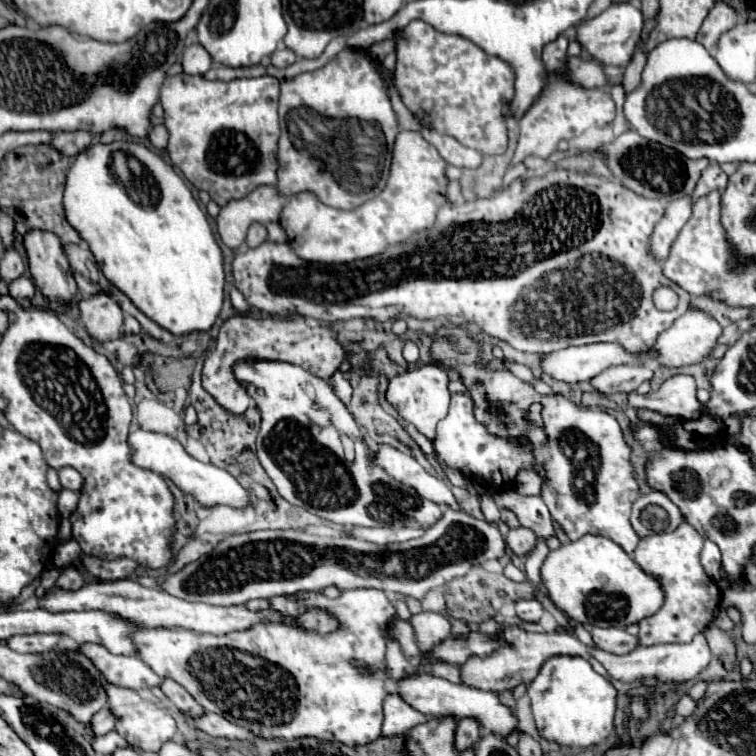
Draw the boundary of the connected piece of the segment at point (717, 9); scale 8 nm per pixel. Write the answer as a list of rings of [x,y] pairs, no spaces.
[[[717,3],[709,11],[707,19],[703,21],[697,41],[707,49],[715,49],[719,43],[719,37],[729,29],[733,29],[737,23],[739,23],[739,17],[735,15],[735,11],[731,11],[731,7],[727,7],[725,3]]]

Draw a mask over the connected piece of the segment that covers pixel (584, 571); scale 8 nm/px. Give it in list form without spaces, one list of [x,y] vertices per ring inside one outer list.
[[[585,535],[579,541],[571,541],[567,545],[561,545],[555,551],[549,551],[543,567],[541,567],[541,579],[547,587],[549,599],[565,611],[573,621],[579,621],[583,625],[597,625],[597,627],[619,627],[625,629],[627,625],[639,623],[645,617],[655,615],[665,599],[665,591],[661,581],[643,571],[631,555],[627,555],[617,543],[613,543],[607,537],[597,535]]]

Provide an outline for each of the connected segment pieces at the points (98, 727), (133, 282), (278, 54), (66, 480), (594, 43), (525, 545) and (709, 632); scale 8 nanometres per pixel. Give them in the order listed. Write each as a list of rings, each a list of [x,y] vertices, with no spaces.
[[[105,707],[99,713],[95,713],[95,717],[91,721],[91,727],[93,727],[95,735],[107,735],[109,731],[115,731],[117,721],[119,721],[119,717],[111,711],[111,707]]]
[[[133,141],[91,145],[77,155],[67,173],[63,205],[67,221],[87,241],[109,283],[123,291],[149,319],[173,335],[209,331],[213,327],[223,305],[223,255],[191,189],[157,153]]]
[[[283,49],[283,51],[275,51],[273,55],[271,55],[271,63],[275,65],[275,67],[289,67],[289,65],[293,65],[295,63],[295,53],[291,51],[291,49]]]
[[[63,467],[59,469],[59,481],[61,481],[61,487],[65,489],[71,489],[71,491],[77,491],[83,483],[81,475],[73,469],[73,467]]]
[[[619,3],[607,7],[601,15],[585,21],[583,25],[577,27],[577,41],[583,45],[583,49],[589,51],[589,55],[603,63],[603,65],[615,65],[615,67],[627,67],[635,47],[641,39],[641,29],[643,29],[643,15],[637,7],[629,3]]]
[[[525,527],[511,529],[509,535],[505,537],[505,543],[513,555],[527,555],[529,551],[535,549],[535,541],[537,541],[535,533],[531,529],[525,529]]]
[[[713,623],[707,625],[705,629],[705,635],[707,635],[707,643],[711,647],[711,653],[715,657],[719,657],[727,669],[731,669],[735,665],[735,643],[733,639],[729,637],[729,633],[717,629]]]

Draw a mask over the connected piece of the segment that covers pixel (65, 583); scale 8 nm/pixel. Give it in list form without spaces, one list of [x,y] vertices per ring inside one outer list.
[[[75,567],[63,569],[63,573],[59,575],[59,579],[55,583],[55,589],[65,589],[65,591],[77,591],[81,587],[83,587],[83,579],[81,579],[79,569],[75,569]]]

